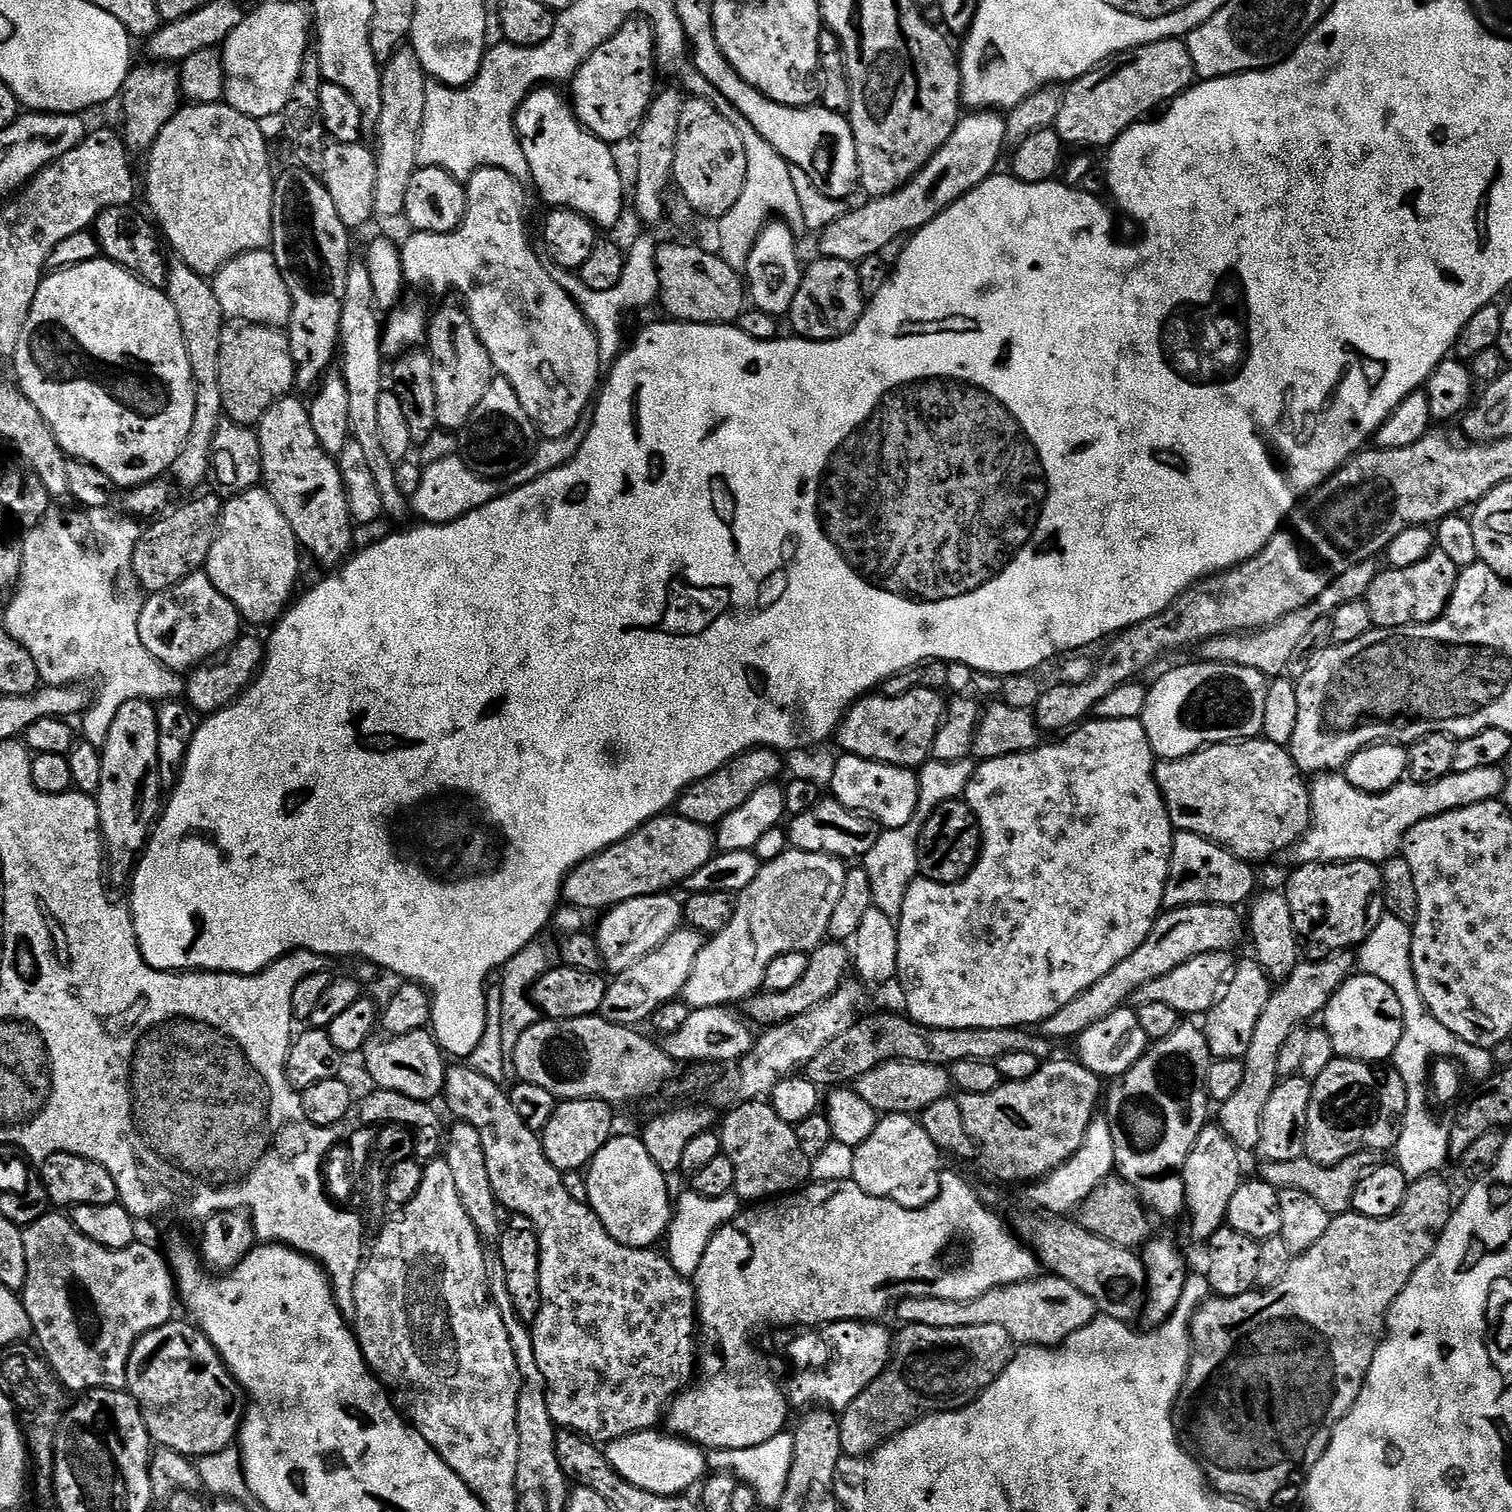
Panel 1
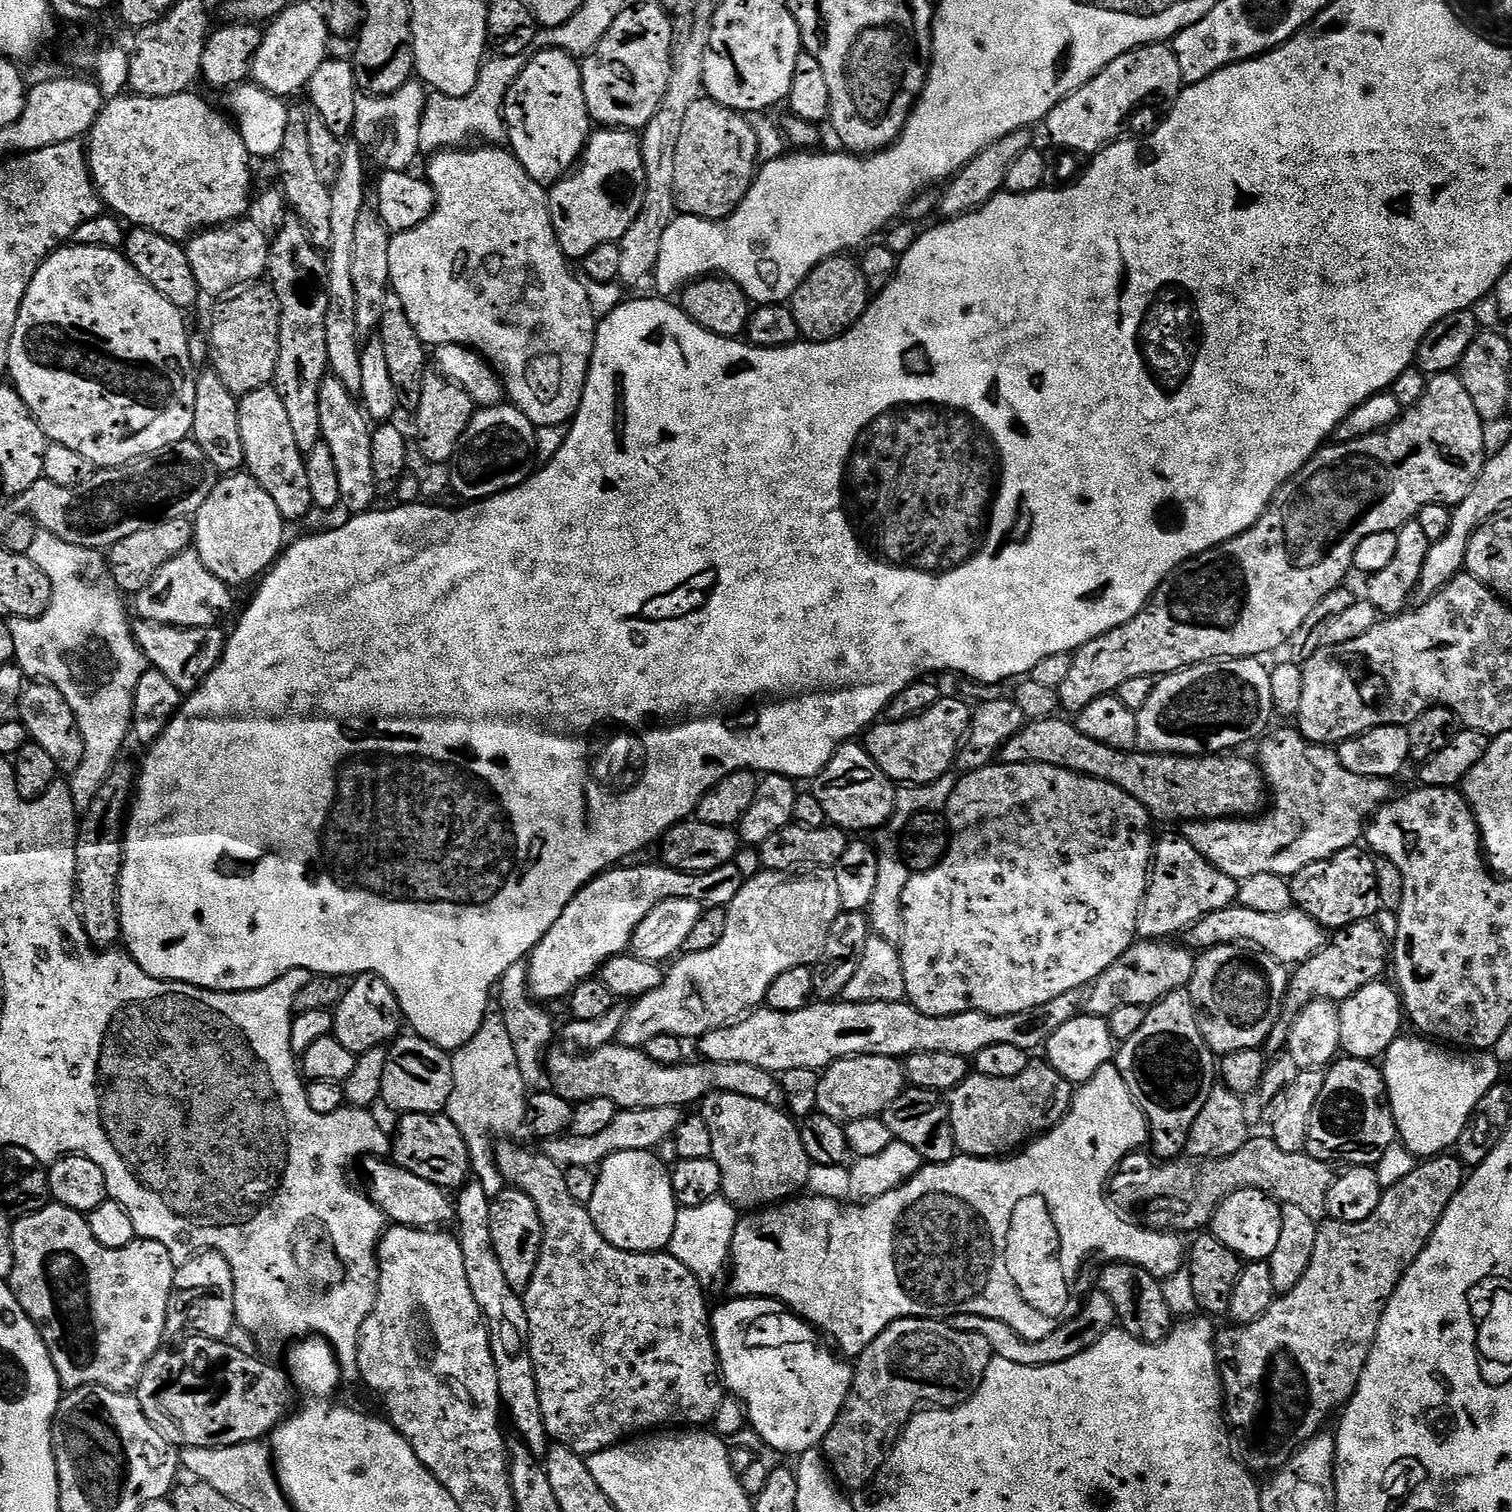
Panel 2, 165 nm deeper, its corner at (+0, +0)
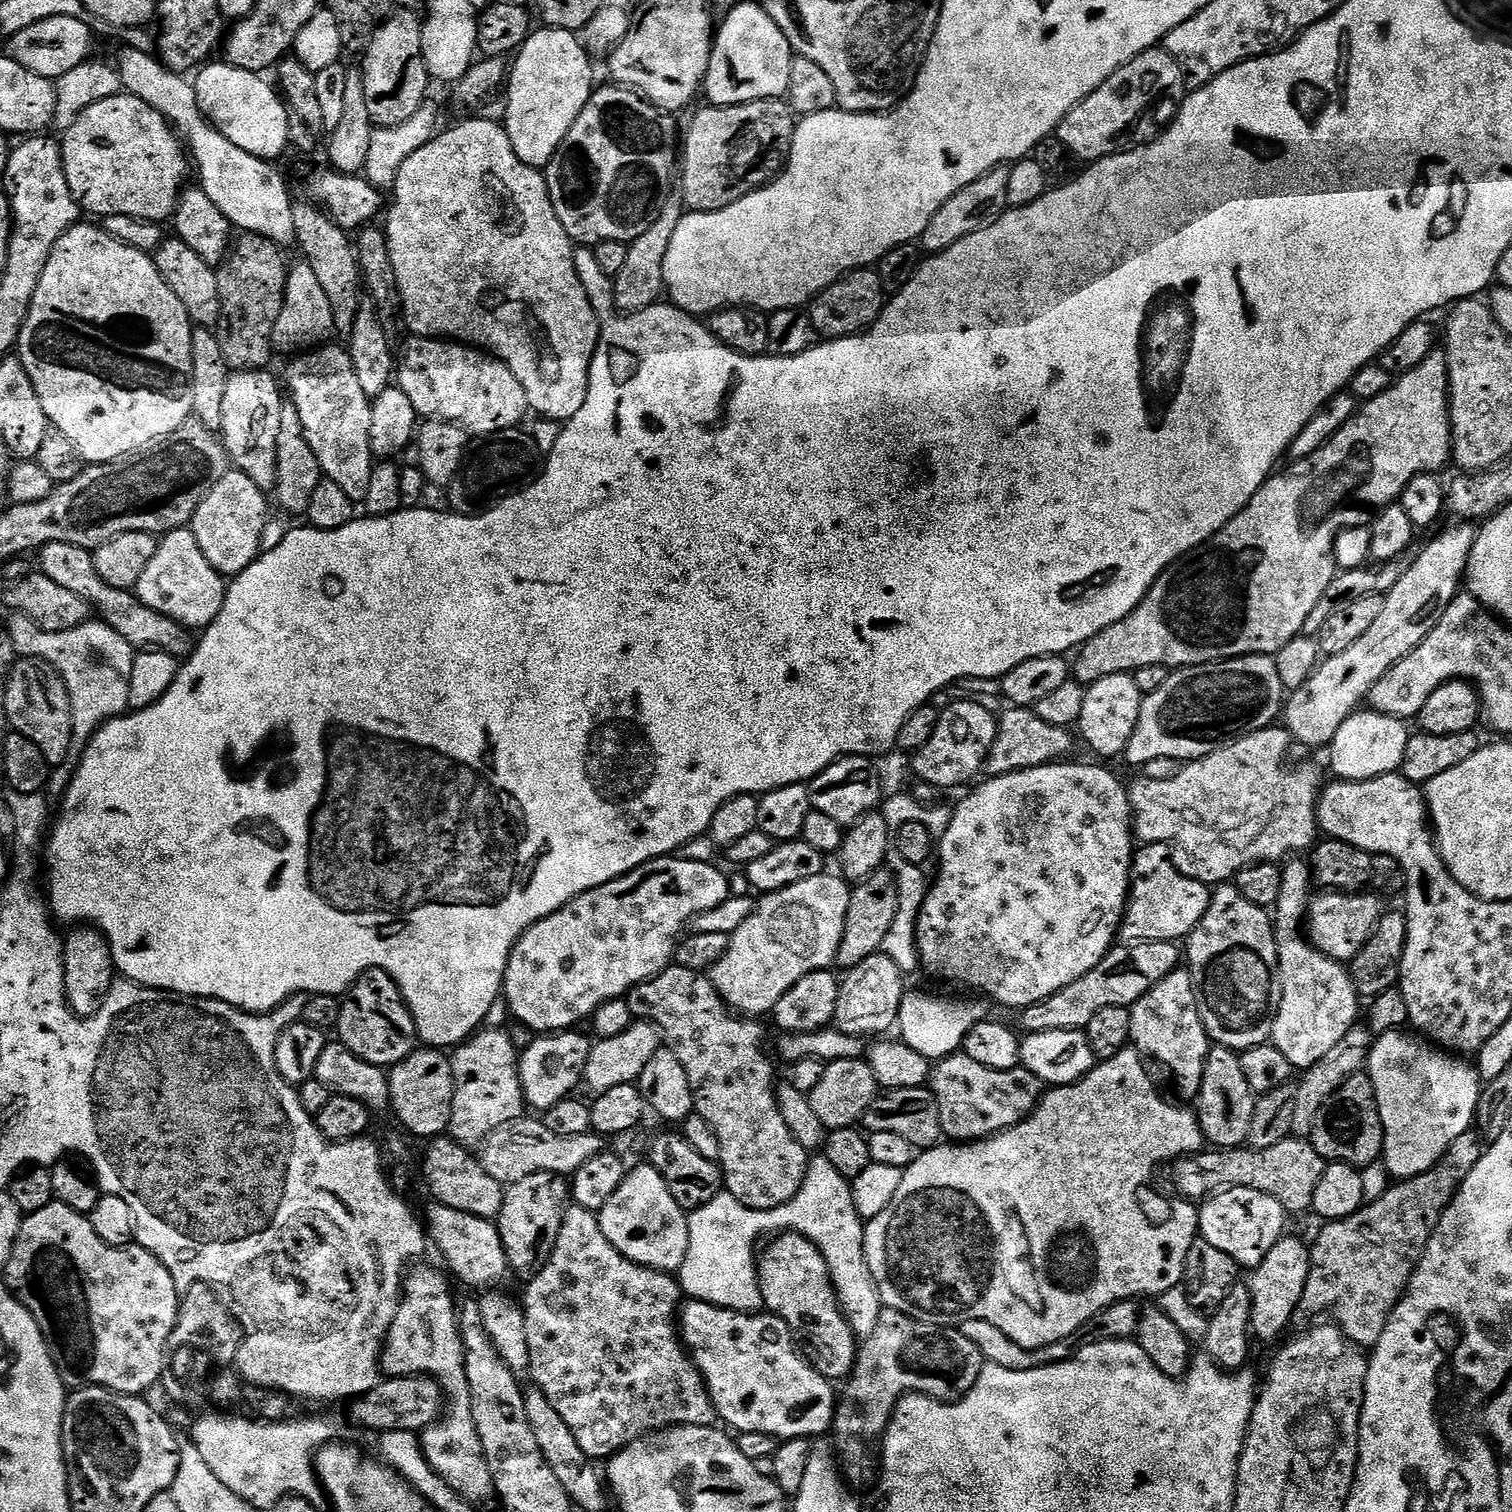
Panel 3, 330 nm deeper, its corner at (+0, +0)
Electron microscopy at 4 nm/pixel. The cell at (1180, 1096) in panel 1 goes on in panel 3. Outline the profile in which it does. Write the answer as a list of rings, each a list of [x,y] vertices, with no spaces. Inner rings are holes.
[[[1181,966],[1175,968],[1170,974],[1166,974],[1166,978],[1162,978],[1162,982],[1158,982],[1158,986],[1154,986],[1154,990],[1142,994],[1142,998],[1138,998],[1138,1002],[1132,1004],[1130,1009],[1130,1044],[1144,1057],[1145,1061],[1152,1063],[1153,1060],[1176,1083],[1178,1095],[1185,1096],[1188,1099],[1185,1101],[1195,1101],[1202,1086],[1210,1041],[1206,1026],[1202,1022],[1202,1014],[1198,1010],[1194,978],[1188,973],[1187,967]]]

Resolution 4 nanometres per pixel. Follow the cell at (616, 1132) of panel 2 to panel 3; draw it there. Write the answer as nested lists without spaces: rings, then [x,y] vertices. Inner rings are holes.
[[[521,1118],[506,1122],[485,1137],[483,1143],[479,1145],[478,1159],[482,1170],[486,1170],[486,1174],[490,1174],[490,1178],[494,1178],[499,1184],[507,1186],[539,1172],[549,1172],[568,1178],[578,1170],[578,1166],[590,1162],[590,1158],[605,1151],[605,1137],[597,1136],[593,1131],[562,1138],[562,1134],[546,1130],[543,1119],[532,1119],[536,1120]]]

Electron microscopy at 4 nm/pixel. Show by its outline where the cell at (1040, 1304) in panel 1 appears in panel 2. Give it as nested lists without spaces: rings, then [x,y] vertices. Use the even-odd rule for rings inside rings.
[[[1102,1291],[1093,1292],[1093,1296],[1089,1300],[1087,1297],[1081,1303],[1080,1312],[1073,1320],[1067,1320],[1058,1330],[1054,1330],[1054,1334],[1050,1334],[1050,1338],[1042,1338],[1041,1340],[1022,1338],[1014,1330],[1010,1330],[1010,1326],[1006,1326],[1006,1322],[998,1322],[994,1318],[954,1316],[951,1317],[950,1323],[954,1330],[982,1334],[982,1338],[986,1338],[986,1342],[990,1342],[993,1353],[1006,1358],[1006,1362],[1014,1362],[1018,1366],[1034,1366],[1035,1368],[1050,1366],[1058,1362],[1066,1362],[1066,1358],[1074,1358],[1078,1354],[1090,1350],[1090,1346],[1094,1346],[1094,1342],[1098,1342],[1109,1330],[1117,1327],[1118,1321],[1112,1299]]]

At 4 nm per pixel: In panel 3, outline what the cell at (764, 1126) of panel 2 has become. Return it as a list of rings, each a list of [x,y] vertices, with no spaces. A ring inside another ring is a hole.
[[[670,966],[665,972],[659,972],[654,978],[631,988],[626,999],[633,1017],[655,1024],[660,1029],[667,1048],[686,1069],[690,1094],[694,1094],[695,1115],[710,1122],[714,1135],[718,1137],[718,1146],[722,1146],[718,1163],[724,1173],[727,1195],[742,1202],[742,1206],[754,1210],[774,1210],[790,1202],[790,1198],[794,1198],[794,1194],[802,1190],[810,1154],[805,1148],[798,1146],[798,1142],[794,1142],[794,1134],[790,1134],[790,1126],[786,1126],[786,1118],[782,1118],[776,1102],[772,1060],[764,1049],[768,1044],[768,1036],[760,1025],[763,1023],[756,1018],[741,1018],[733,1012],[705,973],[675,966]]]

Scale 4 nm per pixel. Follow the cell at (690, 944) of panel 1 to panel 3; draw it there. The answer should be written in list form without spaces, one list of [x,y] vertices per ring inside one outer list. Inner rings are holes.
[[[580,1030],[540,1034],[528,1044],[528,1049],[519,1053],[519,1069],[524,1103],[533,1113],[542,1114],[550,1106],[569,1099],[577,1087],[581,1087],[586,1062],[590,1058],[593,1041],[587,1040]]]

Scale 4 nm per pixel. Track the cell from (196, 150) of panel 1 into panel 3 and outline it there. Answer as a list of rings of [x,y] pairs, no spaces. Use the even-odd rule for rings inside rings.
[[[117,94],[110,98],[102,98],[102,102],[94,102],[94,106],[82,110],[82,114],[66,129],[63,136],[64,140],[62,139],[62,143],[60,144],[60,153],[64,159],[66,182],[70,184],[70,194],[74,194],[74,198],[85,213],[93,212],[97,218],[103,218],[105,216],[129,216],[130,218],[138,218],[139,220],[149,220],[155,224],[173,219],[176,203],[180,201],[180,193],[186,187],[186,181],[184,179],[187,178],[188,172],[190,176],[190,156],[180,137],[176,135],[168,121],[164,119],[164,116],[158,114],[146,102],[142,102],[142,98],[127,94]]]

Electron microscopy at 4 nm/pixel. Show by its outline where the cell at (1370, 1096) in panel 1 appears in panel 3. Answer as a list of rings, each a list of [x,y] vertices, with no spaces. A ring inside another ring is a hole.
[[[1357,1074],[1342,1082],[1342,1086],[1326,1098],[1322,1110],[1318,1110],[1310,1139],[1325,1162],[1351,1164],[1357,1170],[1377,1163],[1384,1154],[1384,1127],[1371,1078]]]

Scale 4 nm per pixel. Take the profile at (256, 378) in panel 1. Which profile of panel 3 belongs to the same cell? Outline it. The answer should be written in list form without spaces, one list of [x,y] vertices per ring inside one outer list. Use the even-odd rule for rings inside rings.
[[[240,234],[235,237],[230,251],[222,263],[216,268],[218,290],[220,291],[220,320],[214,325],[218,342],[222,342],[222,354],[226,354],[226,362],[232,372],[258,372],[269,367],[274,349],[272,335],[276,316],[284,305],[284,291],[288,285],[289,265],[284,264],[281,245],[264,236]]]

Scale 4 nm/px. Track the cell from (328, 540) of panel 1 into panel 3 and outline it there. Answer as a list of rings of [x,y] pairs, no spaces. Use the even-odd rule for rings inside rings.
[[[261,370],[258,372],[232,372],[226,382],[226,394],[222,394],[222,426],[219,430],[219,437],[224,441],[224,449],[228,451],[228,459],[234,465],[235,471],[246,474],[246,478],[250,478],[250,482],[254,482],[259,488],[265,490],[275,489],[276,479],[280,473],[280,467],[278,466],[278,426],[282,423],[282,414],[284,413],[285,401],[280,400],[280,390],[282,394],[282,388],[279,384],[276,385],[276,380],[271,376],[271,371]]]

